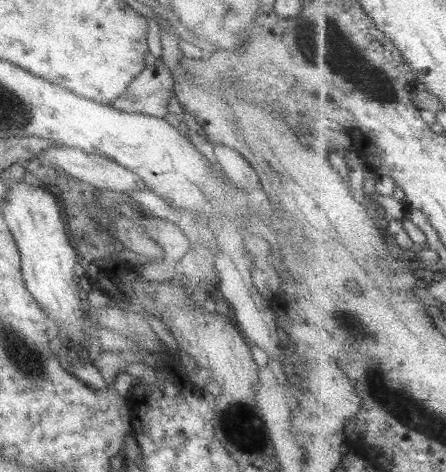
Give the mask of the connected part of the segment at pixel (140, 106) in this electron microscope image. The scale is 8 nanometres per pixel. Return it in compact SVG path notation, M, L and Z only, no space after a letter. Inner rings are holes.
M164 63L145 66L128 84L126 91L109 106L118 111L162 118L166 115L174 82L173 73Z

